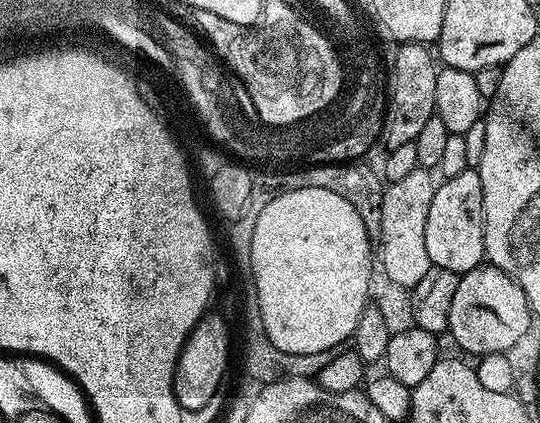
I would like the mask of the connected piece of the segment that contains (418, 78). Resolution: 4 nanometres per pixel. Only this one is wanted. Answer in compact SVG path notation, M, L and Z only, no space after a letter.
M402 42L396 48L398 50L393 54L393 70L391 66L391 77L387 82L385 122L373 145L373 150L380 151L379 154L383 156L395 152L395 148L402 144L416 142L420 130L427 125L427 120L435 116L435 80L439 62L434 51L424 42Z

